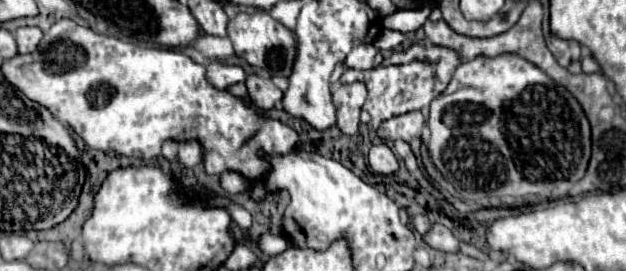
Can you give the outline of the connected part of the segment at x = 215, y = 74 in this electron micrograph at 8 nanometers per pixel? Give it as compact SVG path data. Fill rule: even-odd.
M211 62L207 66L207 80L219 88L225 90L237 82L243 82L247 76L243 72L241 66L233 66L233 64L219 64L219 62Z

